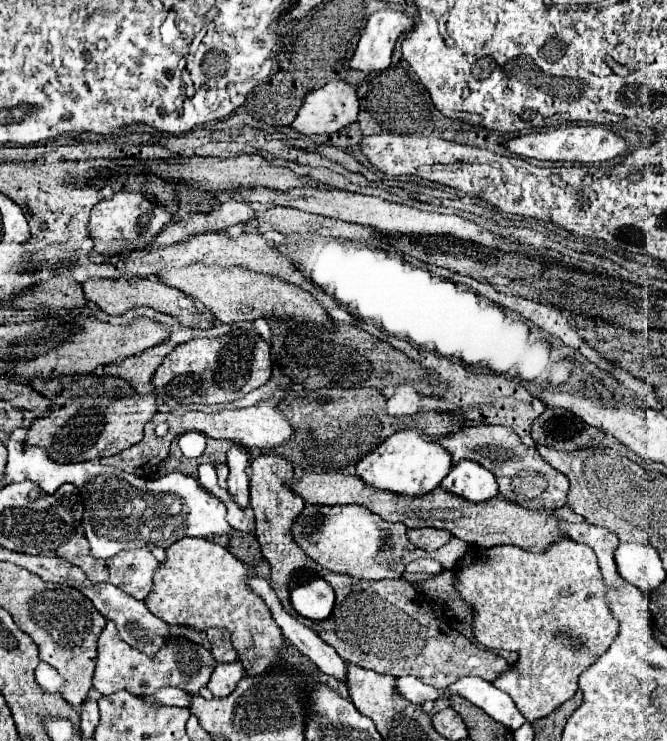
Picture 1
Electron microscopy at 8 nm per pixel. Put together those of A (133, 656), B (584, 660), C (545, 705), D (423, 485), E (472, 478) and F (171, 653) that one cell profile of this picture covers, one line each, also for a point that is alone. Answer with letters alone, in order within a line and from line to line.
A F
B C
D
E

